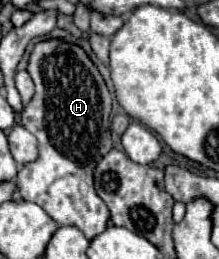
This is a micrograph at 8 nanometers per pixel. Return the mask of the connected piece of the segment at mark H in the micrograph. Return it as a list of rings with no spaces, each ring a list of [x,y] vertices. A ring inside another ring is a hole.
[[[44,39],[34,45],[28,67],[36,93],[26,103],[22,111],[22,125],[36,135],[38,139],[38,159],[20,167],[16,175],[16,189],[24,201],[32,201],[40,205],[58,225],[74,225],[78,227],[86,239],[94,239],[108,227],[110,211],[106,203],[96,195],[94,189],[94,167],[98,161],[112,149],[110,139],[110,109],[112,109],[112,95],[96,69],[90,61],[86,51],[76,43],[66,43],[62,39]]]

